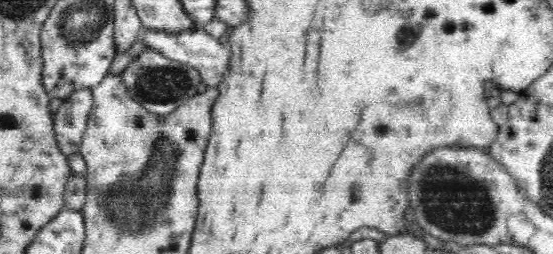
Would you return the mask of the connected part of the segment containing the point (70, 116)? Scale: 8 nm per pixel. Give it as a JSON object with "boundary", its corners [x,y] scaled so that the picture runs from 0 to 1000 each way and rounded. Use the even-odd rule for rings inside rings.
{"boundary":[[[146,358],[114,394],[110,421],[98,445],[99,563],[118,622],[143,606],[159,496],[159,461],[168,421],[165,358]]]}

